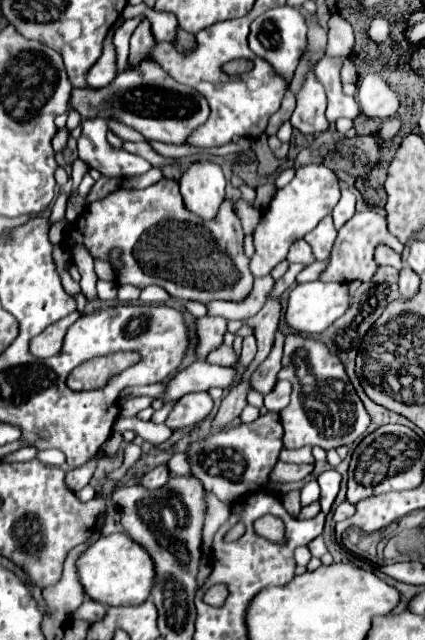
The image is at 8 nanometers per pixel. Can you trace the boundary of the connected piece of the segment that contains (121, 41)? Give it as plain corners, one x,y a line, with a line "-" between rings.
136,16
126,20
116,32
114,32
114,48
116,48
116,68
118,74
122,74
122,70
126,70
126,62
128,62
128,40
132,36
132,32
136,30
136,24
140,24
144,20
144,16

